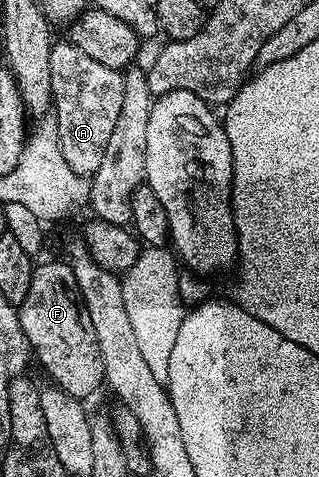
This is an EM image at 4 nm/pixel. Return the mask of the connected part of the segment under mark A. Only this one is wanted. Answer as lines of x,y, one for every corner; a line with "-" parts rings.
55,42
49,54
49,78
61,154
65,154
65,162
78,176
90,177
97,170
105,145
113,135
113,126
121,115
121,98
125,98
123,72
101,66
101,62
89,58
76,44

